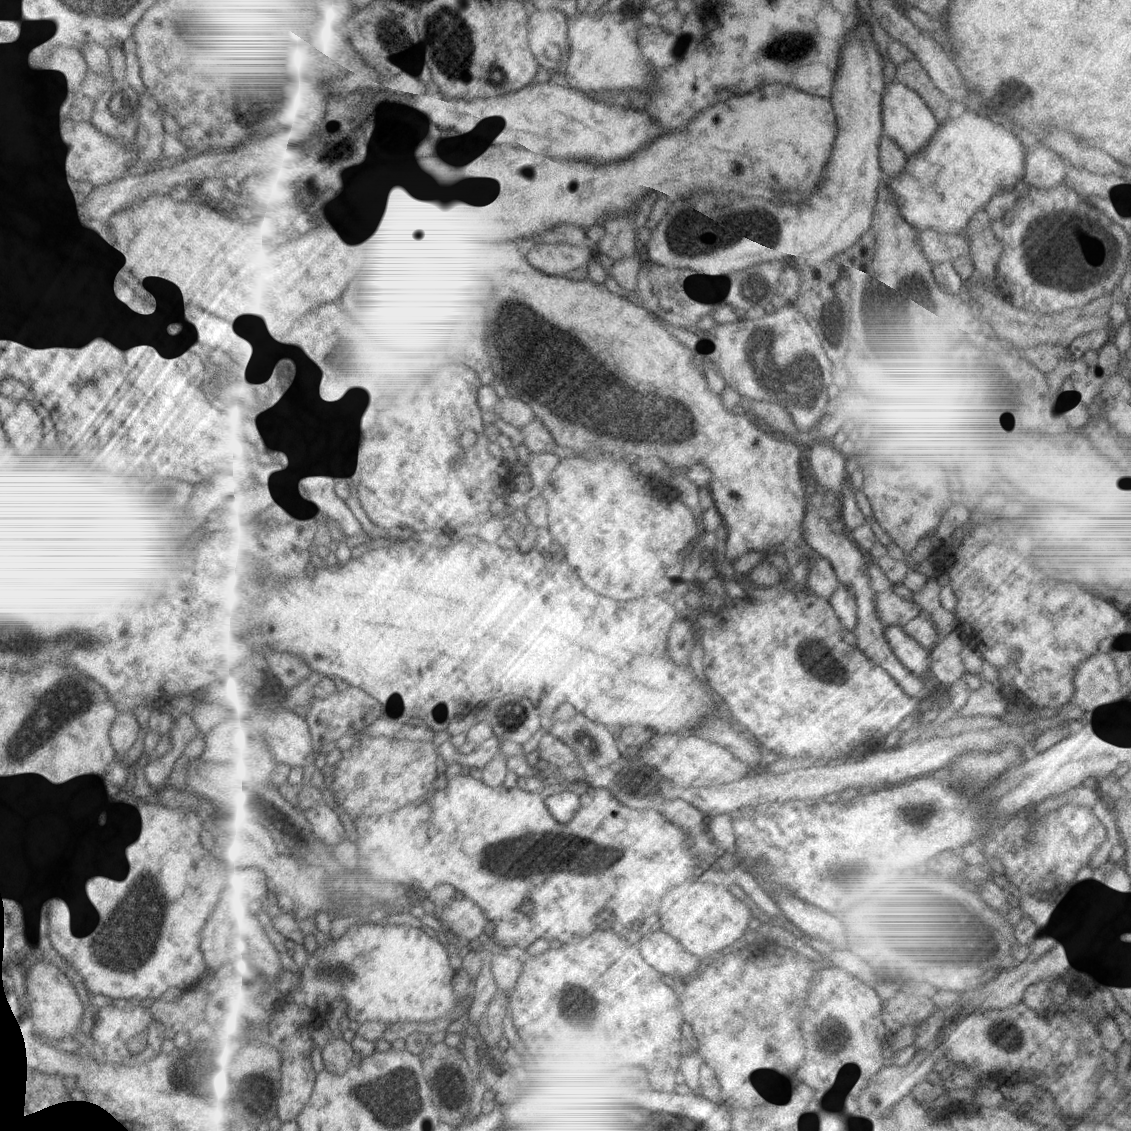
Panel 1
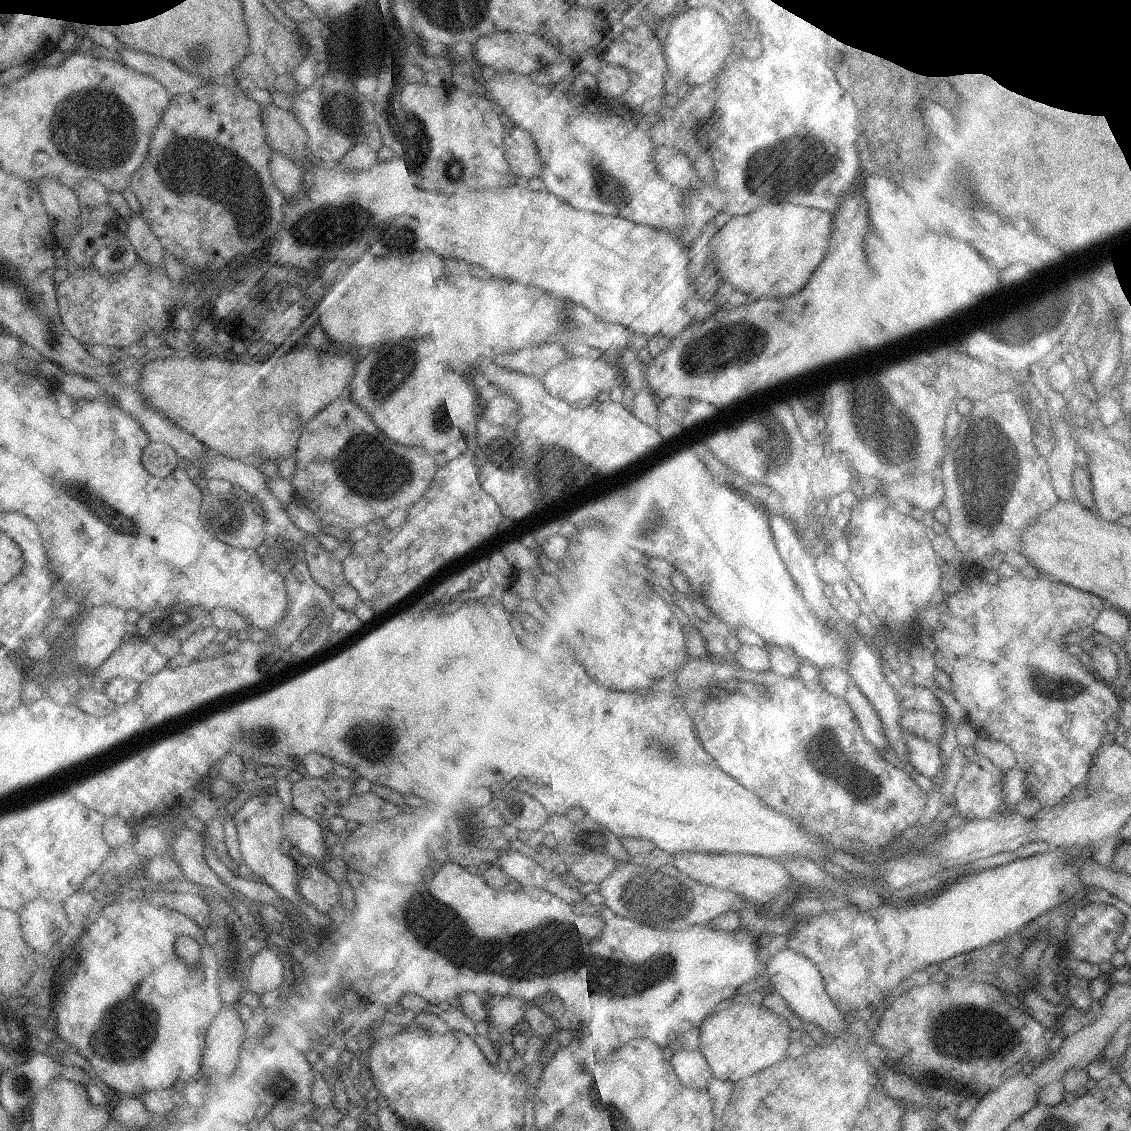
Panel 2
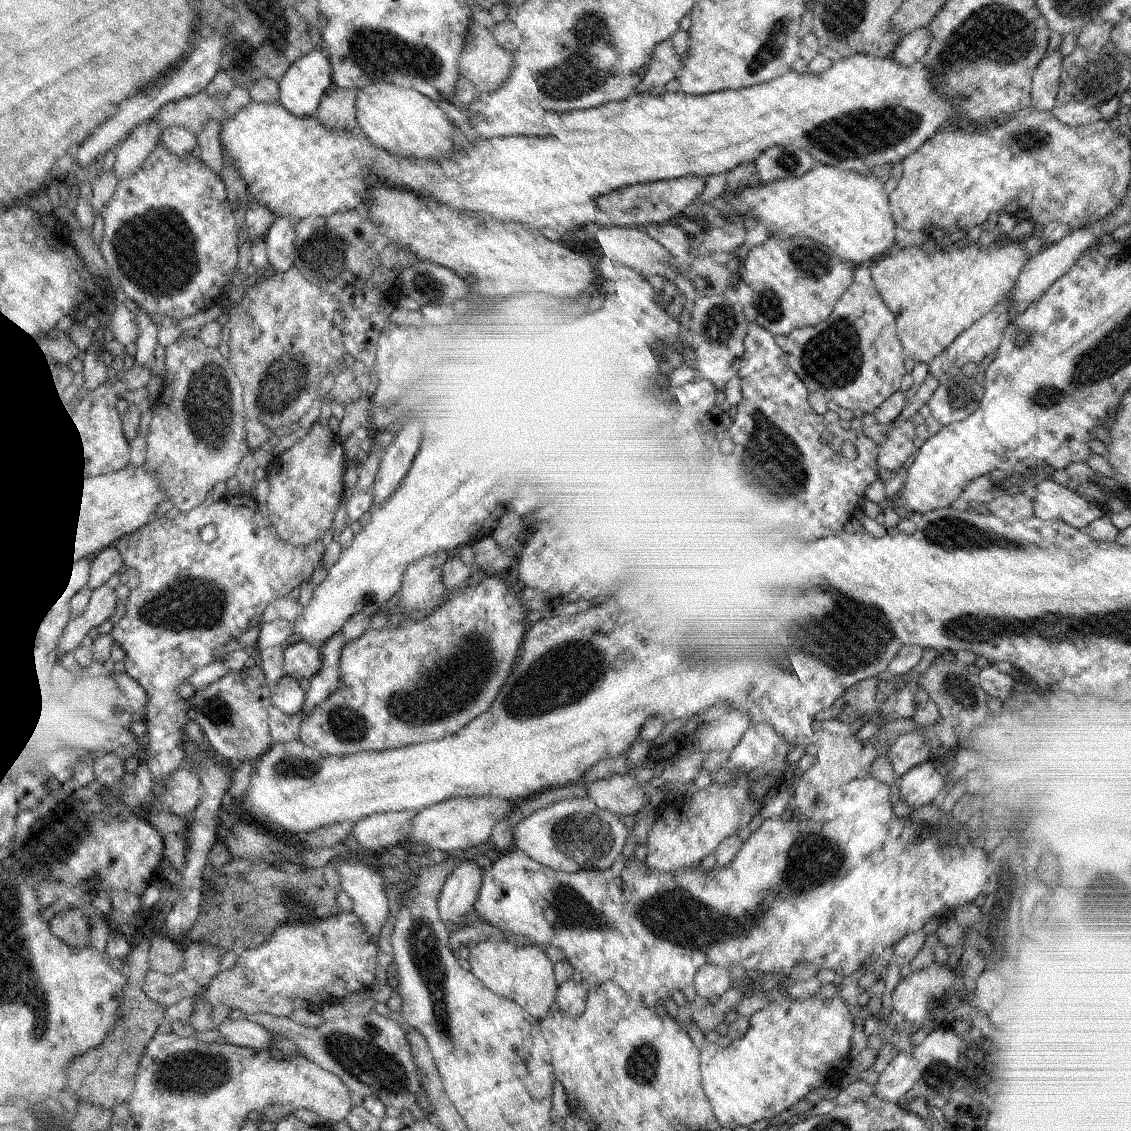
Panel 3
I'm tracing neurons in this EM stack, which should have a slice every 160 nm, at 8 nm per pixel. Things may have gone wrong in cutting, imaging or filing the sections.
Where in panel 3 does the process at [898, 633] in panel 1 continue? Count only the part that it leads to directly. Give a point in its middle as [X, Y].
[290, 695]

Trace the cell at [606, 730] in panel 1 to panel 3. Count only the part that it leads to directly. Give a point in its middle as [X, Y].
[715, 728]

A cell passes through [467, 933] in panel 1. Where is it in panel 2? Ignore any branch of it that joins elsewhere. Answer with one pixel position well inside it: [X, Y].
[503, 1014]

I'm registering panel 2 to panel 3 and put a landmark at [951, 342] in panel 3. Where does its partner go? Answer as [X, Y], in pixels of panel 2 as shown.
[242, 460]

